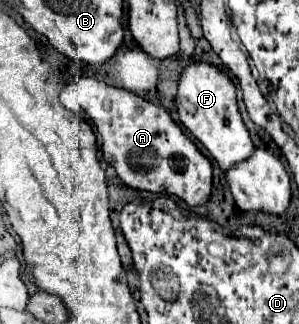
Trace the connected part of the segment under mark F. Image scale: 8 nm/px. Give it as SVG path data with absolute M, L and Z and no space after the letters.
M208 63L188 65L178 85L176 107L178 107L178 117L184 123L184 127L206 147L210 157L218 163L218 167L224 173L252 157L254 145L238 111L236 87L230 81L230 77L218 71L216 67Z

